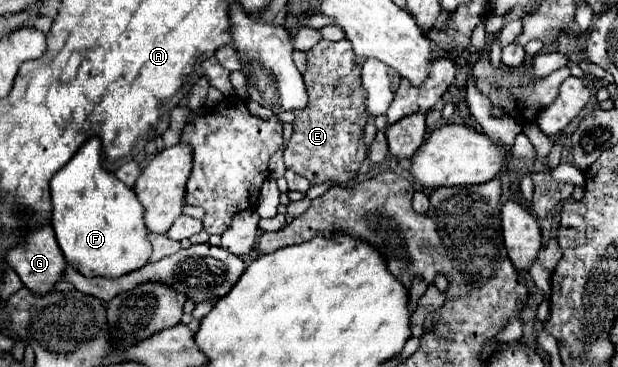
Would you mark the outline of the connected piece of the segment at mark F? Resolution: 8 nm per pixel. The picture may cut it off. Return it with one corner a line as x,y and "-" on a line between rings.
97,137
89,139
73,159
55,173
51,179
51,201
53,201
53,231
57,235
57,243
67,259
67,263
85,277
121,277
135,269
141,269
151,257
149,231
143,223
143,205
137,201
135,193
117,181
113,173
105,171
101,165
101,141

